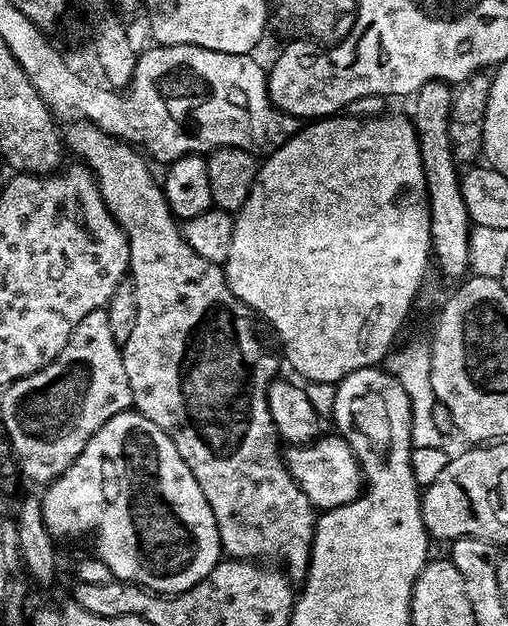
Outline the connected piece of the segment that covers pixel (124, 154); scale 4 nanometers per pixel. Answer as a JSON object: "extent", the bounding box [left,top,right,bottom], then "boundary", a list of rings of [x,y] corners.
{"extent":[64,118,316,577],"boundary":[[[81,118],[65,125],[64,144],[93,172],[102,201],[125,234],[130,251],[128,276],[136,298],[136,326],[121,350],[124,374],[128,374],[128,386],[132,386],[133,407],[144,418],[156,422],[180,450],[180,458],[184,458],[200,490],[204,490],[208,506],[212,506],[222,551],[229,559],[277,562],[287,577],[305,577],[314,541],[316,509],[286,468],[283,449],[278,449],[280,437],[268,410],[266,391],[279,375],[278,360],[280,364],[280,341],[274,329],[232,294],[223,265],[200,258],[184,242],[179,221],[170,213],[163,185],[154,181],[146,165],[147,157],[135,145],[110,136]]]}

